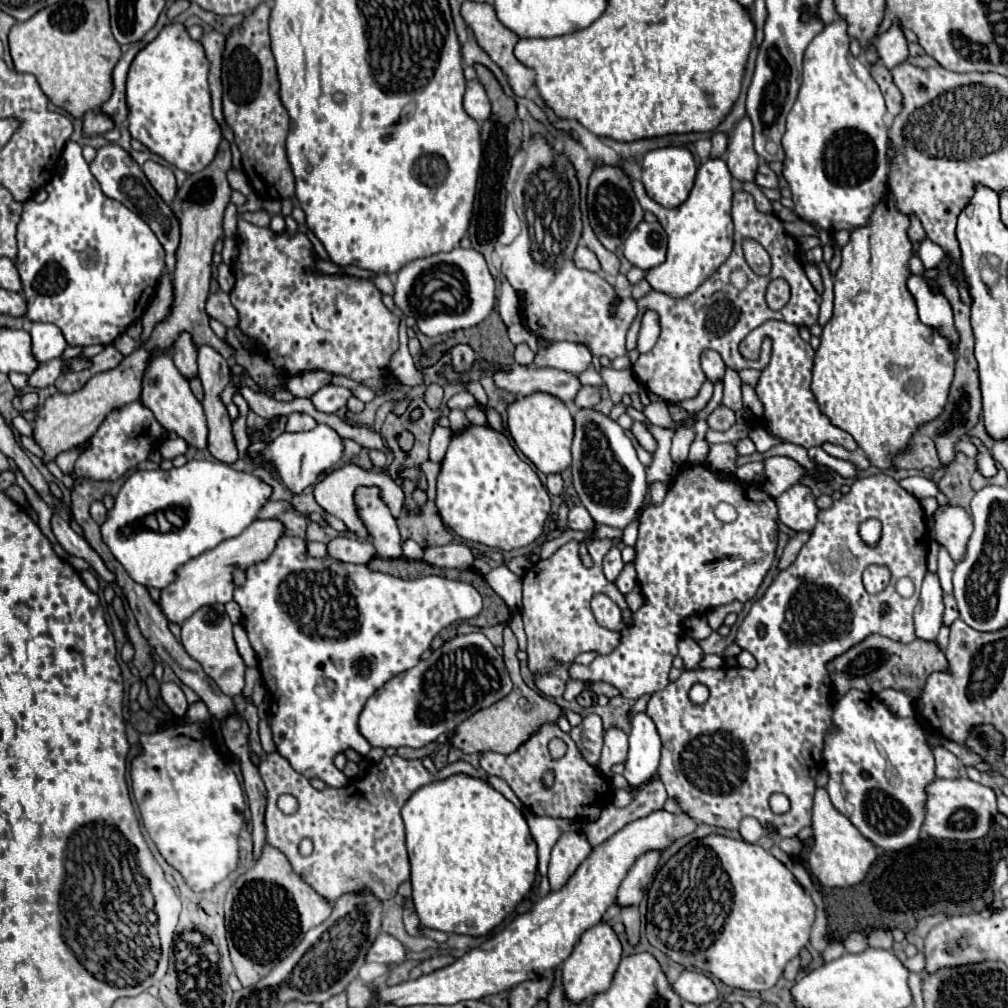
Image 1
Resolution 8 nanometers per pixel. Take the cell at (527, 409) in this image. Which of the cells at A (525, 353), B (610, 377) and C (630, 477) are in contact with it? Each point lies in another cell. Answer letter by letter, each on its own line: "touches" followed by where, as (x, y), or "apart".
A: apart
B: apart
C: touches (572, 438)

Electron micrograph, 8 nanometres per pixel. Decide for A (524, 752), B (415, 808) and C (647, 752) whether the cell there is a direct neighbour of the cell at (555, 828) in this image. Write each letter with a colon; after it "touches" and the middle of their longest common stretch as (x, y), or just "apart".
A: touches (555, 817)
B: touches (533, 840)
C: apart

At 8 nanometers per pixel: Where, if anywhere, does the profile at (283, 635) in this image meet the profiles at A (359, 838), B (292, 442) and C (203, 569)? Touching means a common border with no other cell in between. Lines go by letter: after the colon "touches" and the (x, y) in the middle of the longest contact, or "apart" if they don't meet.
A: touches (291, 766)
B: apart
C: touches (267, 557)

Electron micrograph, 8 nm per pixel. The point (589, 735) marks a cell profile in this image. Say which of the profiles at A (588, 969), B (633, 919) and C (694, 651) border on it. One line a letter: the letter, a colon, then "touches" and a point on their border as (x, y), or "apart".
A: apart
B: apart
C: apart

